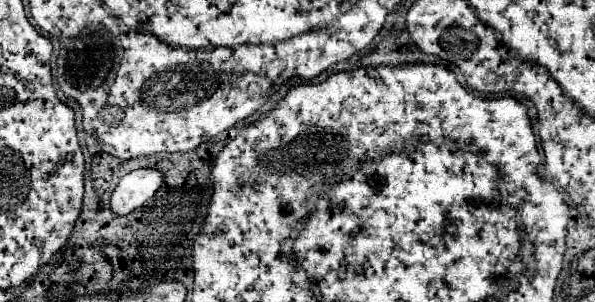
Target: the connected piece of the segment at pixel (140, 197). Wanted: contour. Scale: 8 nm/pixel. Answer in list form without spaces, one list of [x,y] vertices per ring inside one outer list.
[[[137,169],[127,173],[111,193],[111,211],[117,217],[129,215],[131,211],[143,207],[163,183],[163,171]]]

